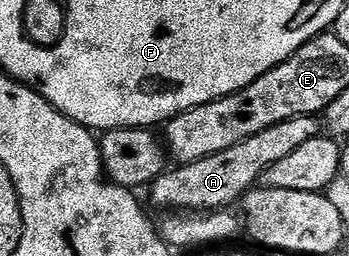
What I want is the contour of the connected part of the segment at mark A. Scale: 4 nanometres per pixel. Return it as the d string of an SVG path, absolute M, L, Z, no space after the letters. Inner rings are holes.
M297 116L295 120L260 130L260 134L252 134L252 138L236 142L236 146L228 146L228 150L220 150L220 154L212 154L208 158L174 166L163 172L148 186L150 200L156 207L166 208L162 210L177 210L182 214L205 214L229 209L261 181L268 166L280 162L280 158L288 158L296 146L308 142L319 132L319 121L312 116Z

